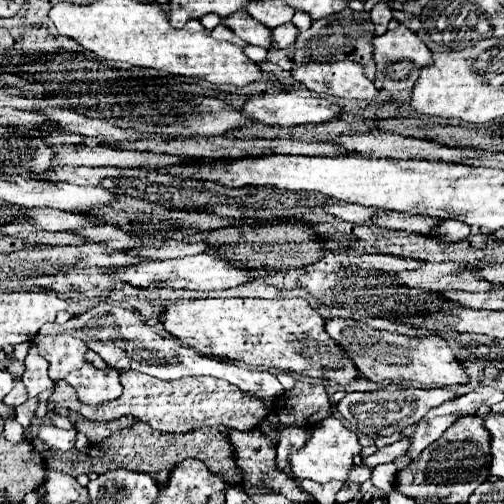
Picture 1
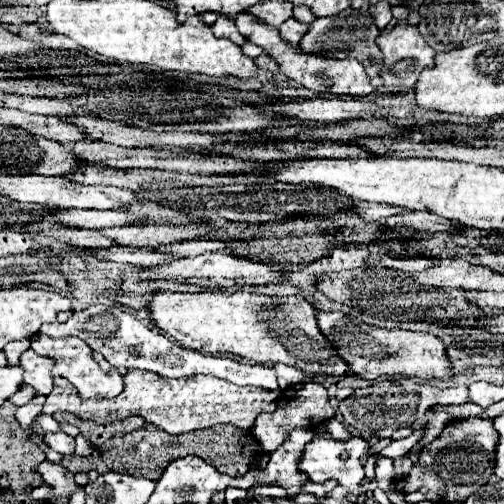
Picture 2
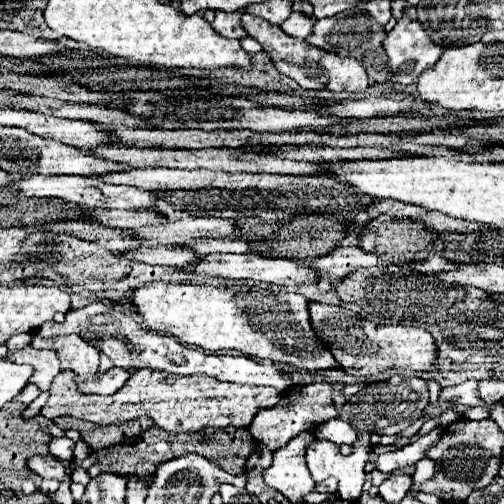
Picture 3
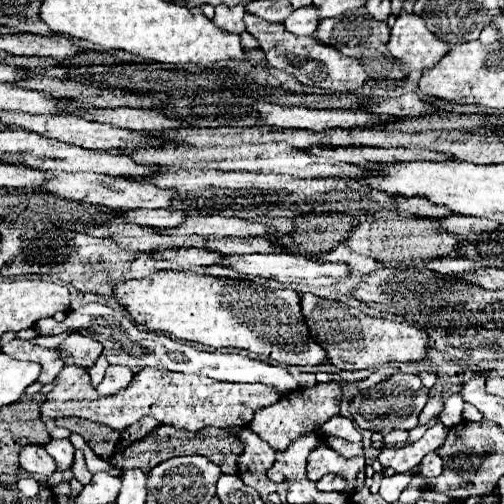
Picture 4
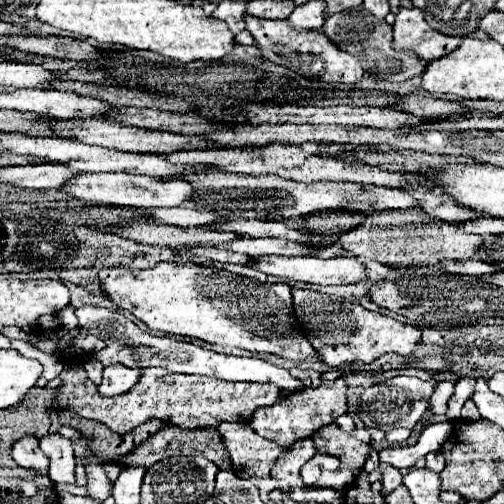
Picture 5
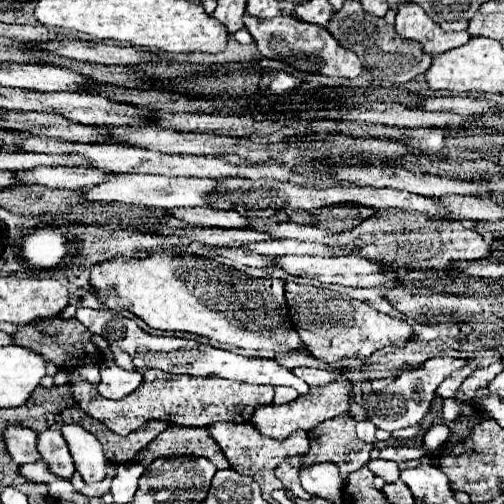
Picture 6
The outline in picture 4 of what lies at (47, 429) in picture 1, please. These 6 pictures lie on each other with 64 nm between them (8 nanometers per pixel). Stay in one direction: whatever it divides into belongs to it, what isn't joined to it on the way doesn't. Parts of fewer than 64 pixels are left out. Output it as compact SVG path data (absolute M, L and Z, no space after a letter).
M50 440L48 444L44 444L44 450L56 462L56 472L48 478L50 486L56 486L64 480L64 472L70 470L74 464L74 446L70 440Z

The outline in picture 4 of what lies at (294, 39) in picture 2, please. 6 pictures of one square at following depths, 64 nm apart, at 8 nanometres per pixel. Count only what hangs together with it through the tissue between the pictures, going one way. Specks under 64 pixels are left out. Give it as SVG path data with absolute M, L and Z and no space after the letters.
M304 6L294 10L288 20L284 20L284 26L294 32L296 36L312 36L316 32L316 24L320 22L320 18L316 16L316 6Z

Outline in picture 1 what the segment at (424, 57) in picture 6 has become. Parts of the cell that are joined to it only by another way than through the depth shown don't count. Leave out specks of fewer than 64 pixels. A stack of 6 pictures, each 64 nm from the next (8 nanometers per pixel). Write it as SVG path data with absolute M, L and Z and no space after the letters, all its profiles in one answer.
M344 8L342 12L326 16L324 20L314 20L308 30L298 34L294 50L290 52L290 56L298 62L306 62L306 60L314 60L314 62L338 62L338 60L360 62L366 70L366 76L370 80L374 80L374 70L376 70L376 64L372 60L374 28L372 28L372 22L366 18L368 18L366 12L356 12L350 8Z

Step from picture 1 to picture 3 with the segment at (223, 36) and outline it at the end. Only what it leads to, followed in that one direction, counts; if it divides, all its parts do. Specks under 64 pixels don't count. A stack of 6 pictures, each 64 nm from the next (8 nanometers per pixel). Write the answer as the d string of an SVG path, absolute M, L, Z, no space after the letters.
M216 12L212 28L222 36L240 40L246 36L244 28L240 28L240 16L242 16L242 12Z

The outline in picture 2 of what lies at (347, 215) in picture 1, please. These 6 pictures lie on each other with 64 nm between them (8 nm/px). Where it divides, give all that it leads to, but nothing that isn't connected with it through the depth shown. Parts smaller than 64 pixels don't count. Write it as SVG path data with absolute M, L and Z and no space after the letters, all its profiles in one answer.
M356 204L356 210L366 222L376 222L386 216L408 212L406 208L394 208L392 204Z

